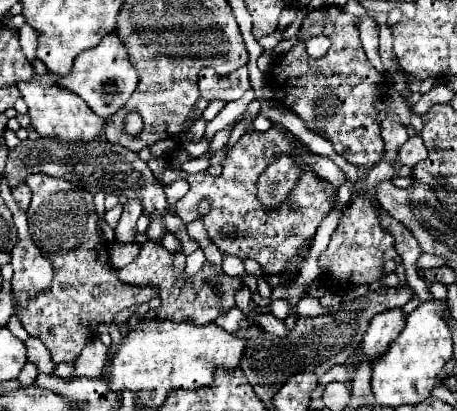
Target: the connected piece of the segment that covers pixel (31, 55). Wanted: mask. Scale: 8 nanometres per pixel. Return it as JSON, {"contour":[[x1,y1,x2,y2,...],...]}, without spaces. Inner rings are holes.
{"contour":[[23,23,21,29,19,29,19,41,21,41,21,47,23,47,23,53,29,61,35,59,35,49,37,49,37,33,31,25]]}

